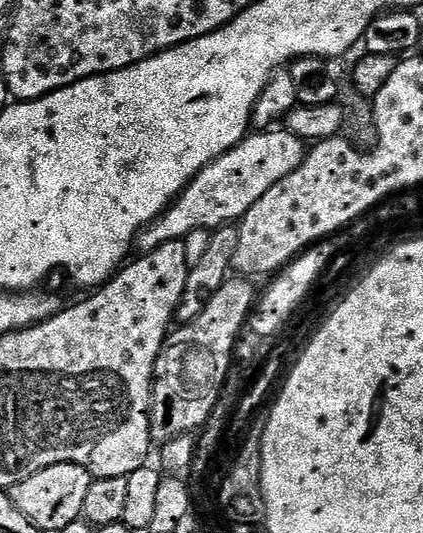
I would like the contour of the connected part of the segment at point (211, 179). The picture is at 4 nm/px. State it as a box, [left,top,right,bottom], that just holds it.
[138,128,304,252]

